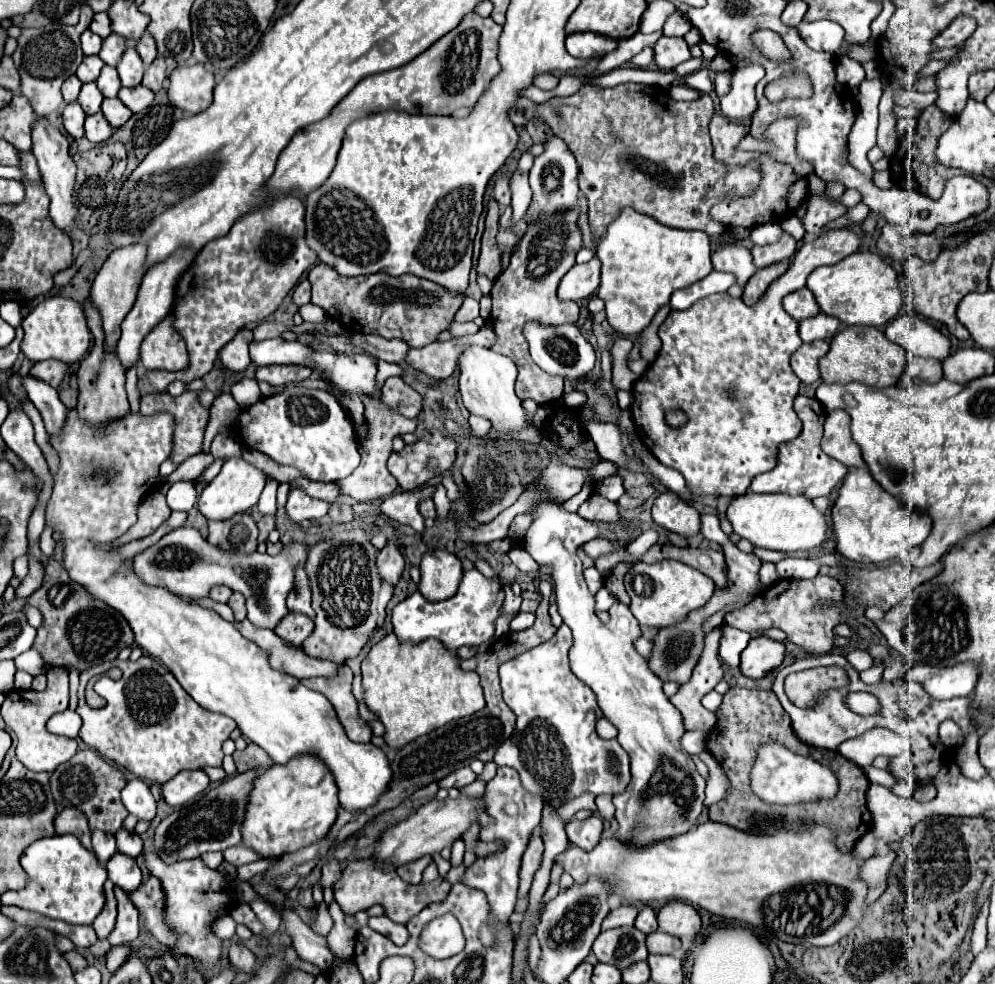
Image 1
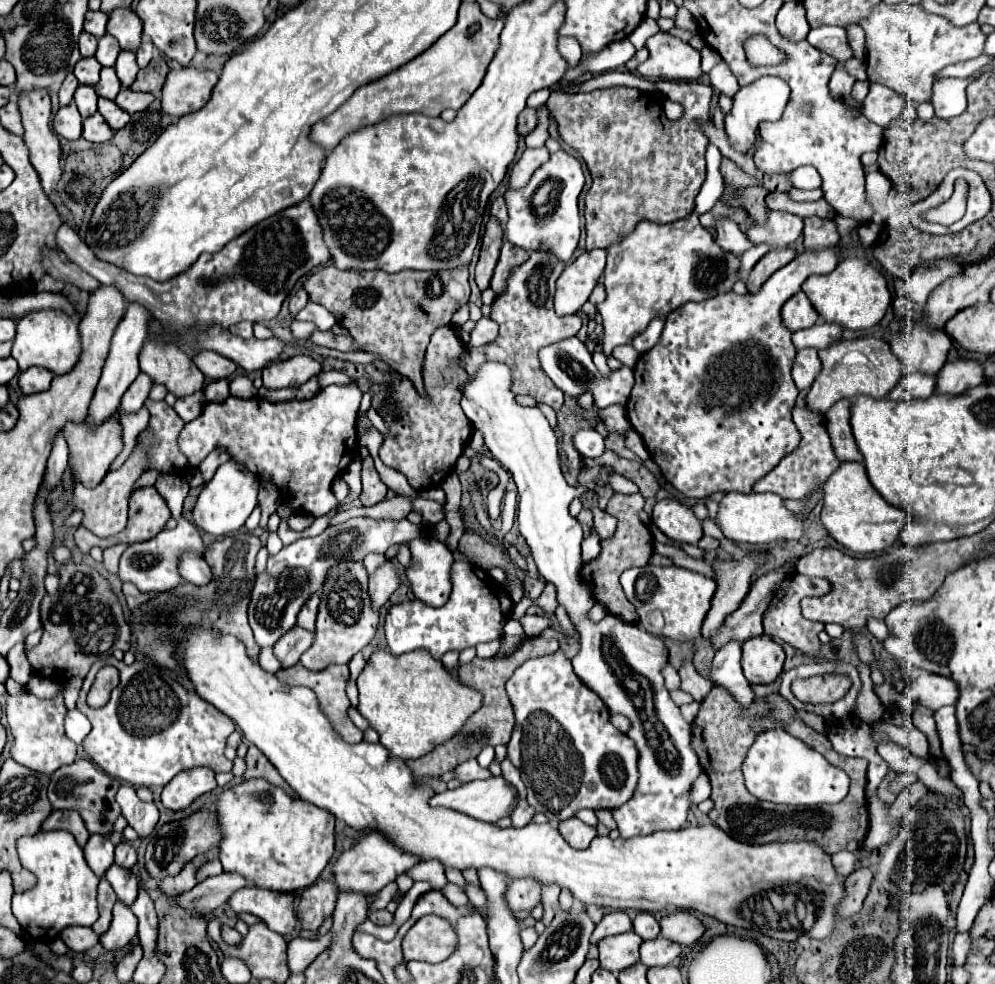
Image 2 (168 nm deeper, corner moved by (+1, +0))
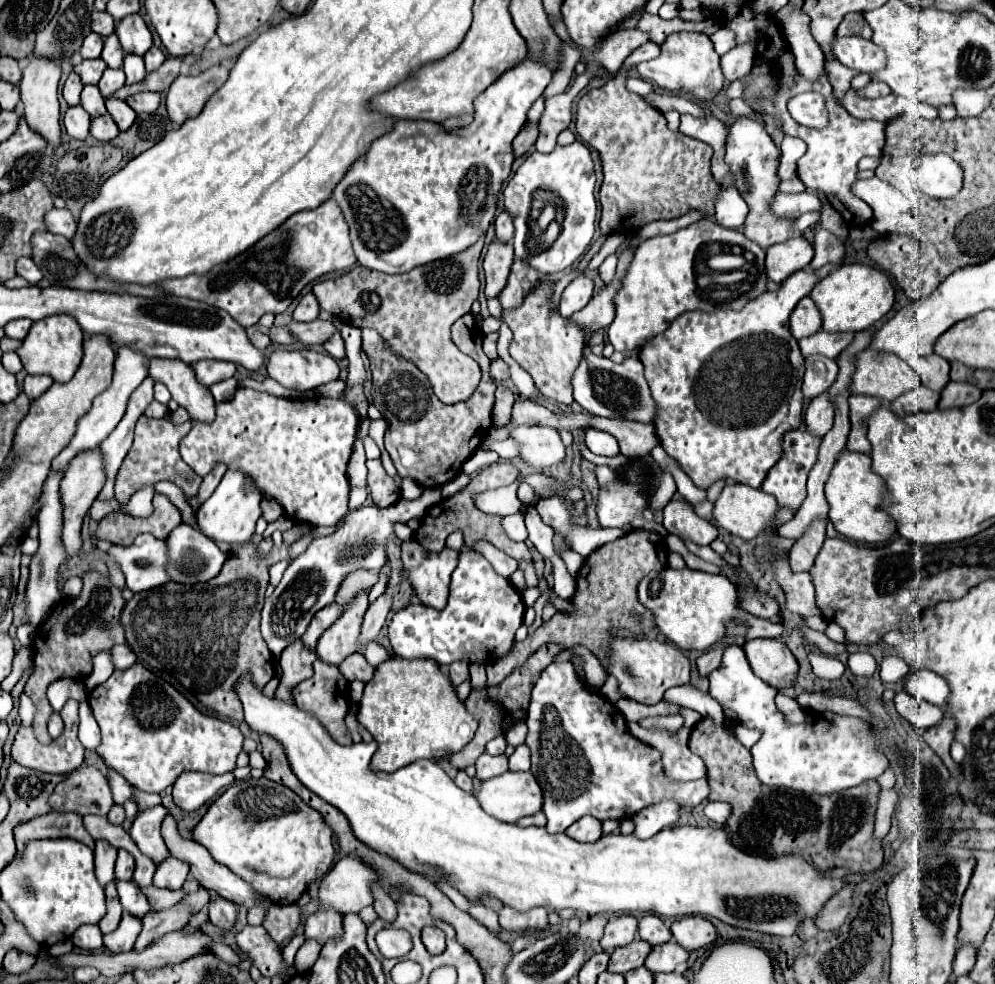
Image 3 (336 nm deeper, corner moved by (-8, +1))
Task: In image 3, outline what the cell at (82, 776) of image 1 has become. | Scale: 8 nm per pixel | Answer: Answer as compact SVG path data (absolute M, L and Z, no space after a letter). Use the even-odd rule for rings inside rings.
M82 765L56 785L48 805L58 813L108 815L114 801L108 779L96 767Z

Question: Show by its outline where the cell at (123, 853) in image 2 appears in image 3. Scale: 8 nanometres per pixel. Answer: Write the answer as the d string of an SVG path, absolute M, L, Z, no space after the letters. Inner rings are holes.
M124 849L118 851L118 859L116 859L116 881L130 881L132 873L134 873L134 859L130 853L124 853Z

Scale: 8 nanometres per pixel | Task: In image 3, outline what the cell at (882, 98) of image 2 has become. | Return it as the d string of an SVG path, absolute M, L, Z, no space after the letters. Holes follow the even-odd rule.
M870 81L866 87L862 87L862 89L858 89L856 91L860 97L866 97L866 99L876 99L876 97L882 97L882 95L888 95L888 93L892 93L890 91L890 87L886 85L886 83L882 83L882 81Z

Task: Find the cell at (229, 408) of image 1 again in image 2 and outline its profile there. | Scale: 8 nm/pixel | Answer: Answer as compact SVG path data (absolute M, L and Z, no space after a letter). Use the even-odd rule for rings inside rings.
M215 380L203 392L207 402L225 402L229 398L229 380Z

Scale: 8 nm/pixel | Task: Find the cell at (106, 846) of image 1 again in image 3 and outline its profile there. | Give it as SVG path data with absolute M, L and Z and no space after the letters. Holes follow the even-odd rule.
M96 841L94 857L96 857L96 879L100 885L114 881L114 863L116 863L116 849L108 845L108 841Z

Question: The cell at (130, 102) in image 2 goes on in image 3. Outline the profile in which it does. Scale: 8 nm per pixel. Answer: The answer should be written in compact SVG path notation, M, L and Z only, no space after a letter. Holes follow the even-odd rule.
M138 93L136 97L128 97L126 103L136 111L136 113L154 113L160 105L162 97L160 93Z

